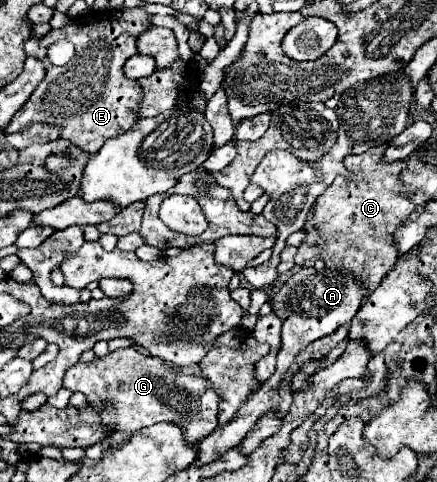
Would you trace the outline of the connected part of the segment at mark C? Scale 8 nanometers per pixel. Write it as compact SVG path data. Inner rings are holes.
M381 144L365 154L353 154L343 160L345 168L351 170L355 178L345 180L343 176L337 176L337 180L317 198L317 208L305 222L307 238L295 256L299 266L309 264L309 260L323 260L329 270L347 270L367 288L377 288L389 268L395 266L397 250L393 246L393 232L421 206L413 204L413 198L401 192L405 160L383 162L387 148L389 144Z

